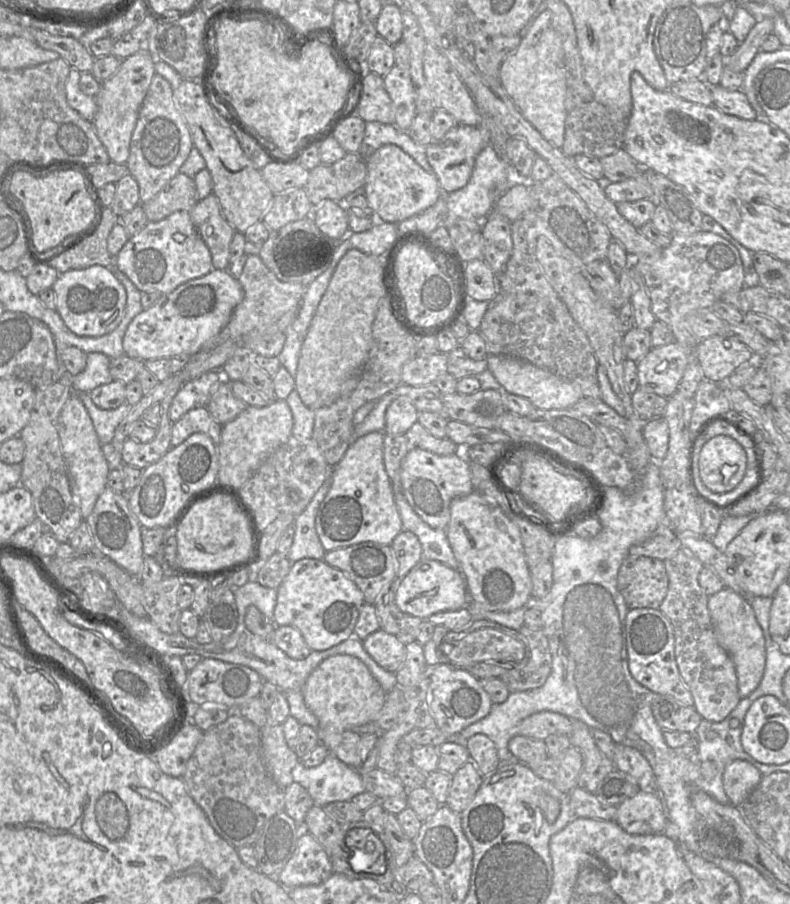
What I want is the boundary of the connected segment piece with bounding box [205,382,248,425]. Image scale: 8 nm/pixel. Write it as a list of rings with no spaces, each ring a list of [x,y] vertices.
[[[227,382],[221,383],[212,393],[205,408],[221,425],[235,419],[248,405],[237,398]]]

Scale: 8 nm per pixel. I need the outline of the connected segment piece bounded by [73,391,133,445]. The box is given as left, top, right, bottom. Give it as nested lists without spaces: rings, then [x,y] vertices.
[[[73,392],[77,394],[84,403],[101,444],[105,445],[111,442],[117,426],[127,416],[133,405],[125,403],[116,409],[104,410],[98,408],[91,401],[88,393]]]

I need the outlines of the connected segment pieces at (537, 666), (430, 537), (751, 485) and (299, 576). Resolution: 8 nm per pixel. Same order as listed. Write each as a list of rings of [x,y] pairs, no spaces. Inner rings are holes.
[[[523,626],[521,641],[528,647],[527,663],[499,677],[511,692],[524,692],[544,685],[552,669],[552,655],[547,637],[541,629]]]
[[[403,492],[396,493],[395,502],[402,520],[403,531],[415,534],[422,546],[422,559],[436,560],[459,570],[451,545],[445,530],[431,528],[411,508]]]
[[[717,426],[711,427],[697,442],[692,457],[692,477],[693,486],[700,494],[718,503],[725,503],[729,507],[734,507],[745,500],[764,481],[762,466],[758,466],[754,453],[750,447],[750,442],[742,436],[732,434],[732,437],[743,447],[747,455],[746,472],[741,482],[730,492],[716,494],[708,490],[702,483],[698,470],[698,455],[702,446],[718,434]]]
[[[301,559],[293,563],[277,588],[273,618],[279,626],[297,629],[313,651],[327,650],[353,636],[364,595],[342,571],[322,559]]]

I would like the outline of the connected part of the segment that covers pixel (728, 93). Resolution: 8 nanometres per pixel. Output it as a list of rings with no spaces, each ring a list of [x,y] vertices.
[[[719,84],[710,85],[713,95],[713,106],[725,114],[745,120],[757,118],[757,113],[746,94],[740,89],[725,89]]]

